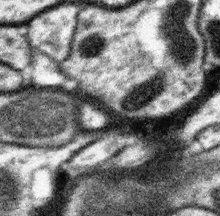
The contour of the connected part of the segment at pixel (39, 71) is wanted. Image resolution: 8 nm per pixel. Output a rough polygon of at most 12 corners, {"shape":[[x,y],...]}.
{"shape":[[42,52],[33,55],[37,87],[79,86],[59,61]]}

